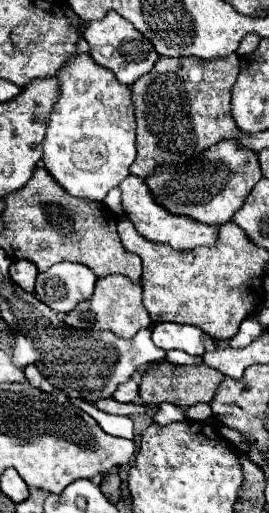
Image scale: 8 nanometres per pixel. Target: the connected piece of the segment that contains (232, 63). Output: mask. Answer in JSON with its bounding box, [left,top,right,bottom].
[131,54,239,178]

